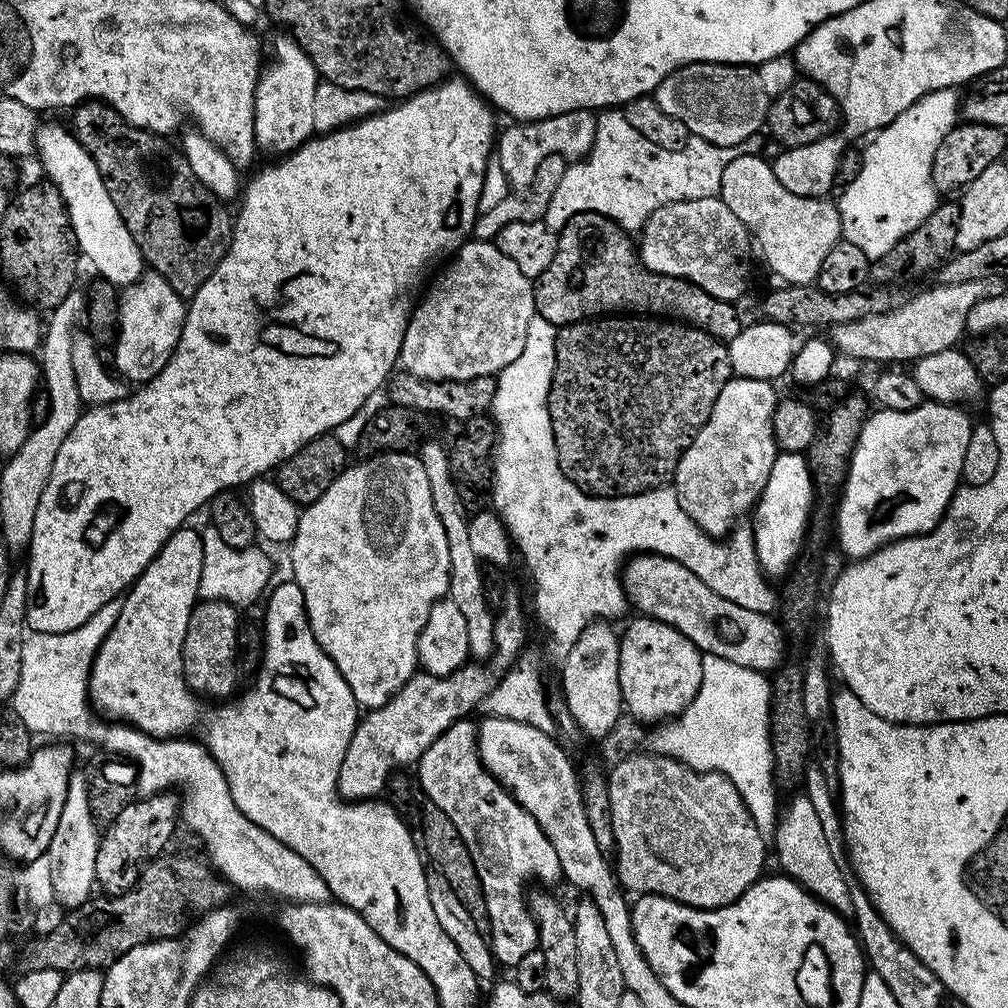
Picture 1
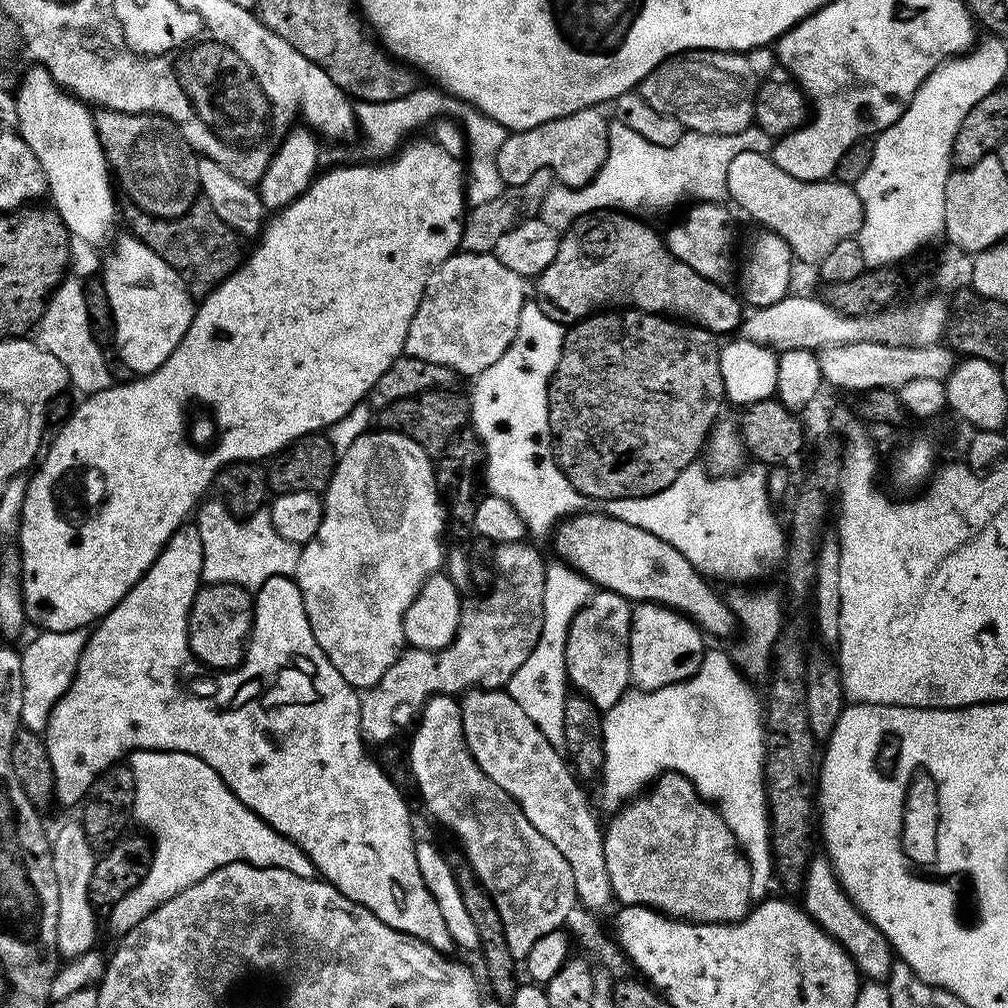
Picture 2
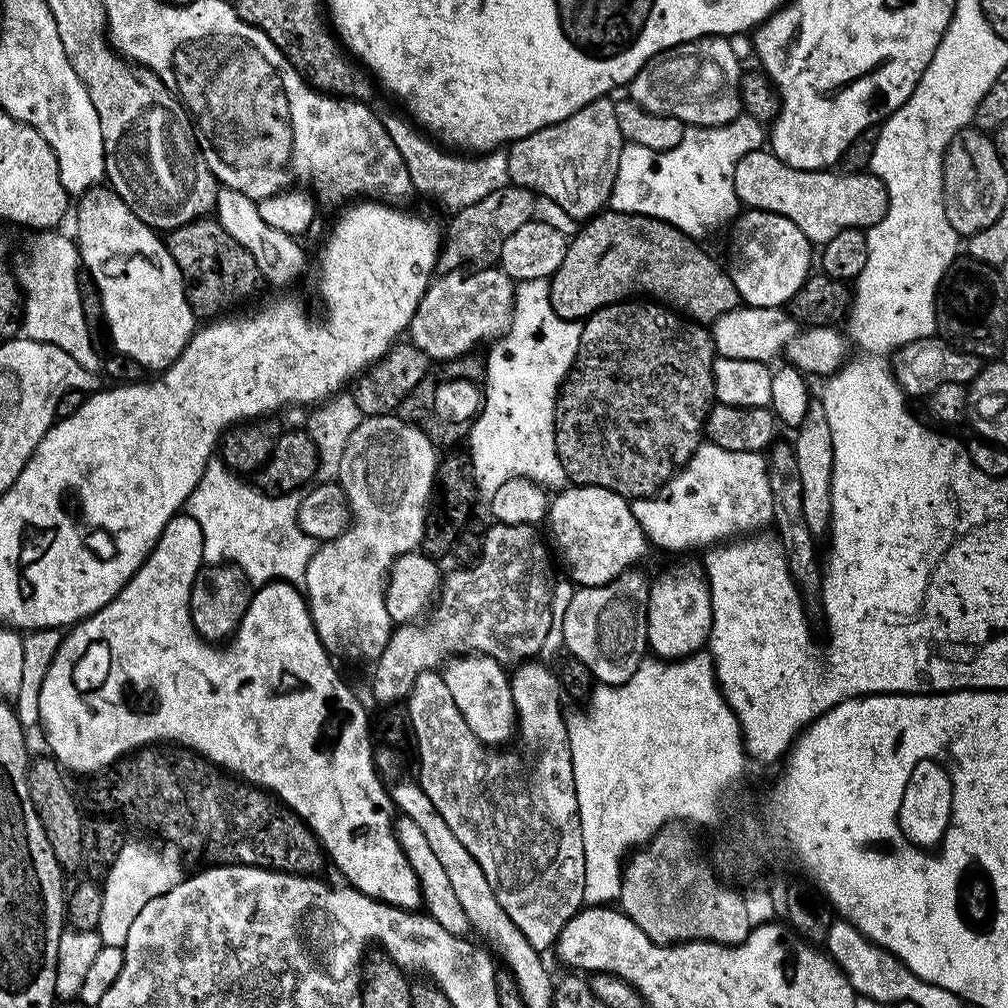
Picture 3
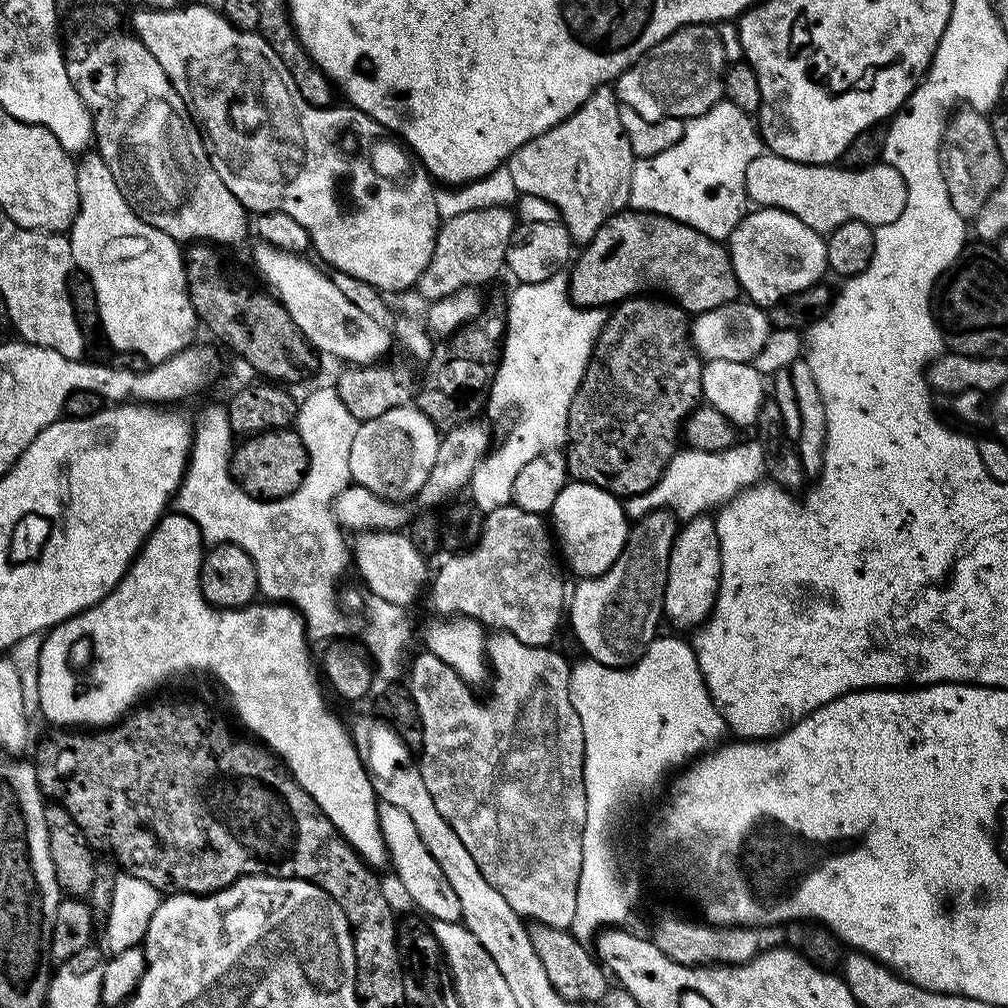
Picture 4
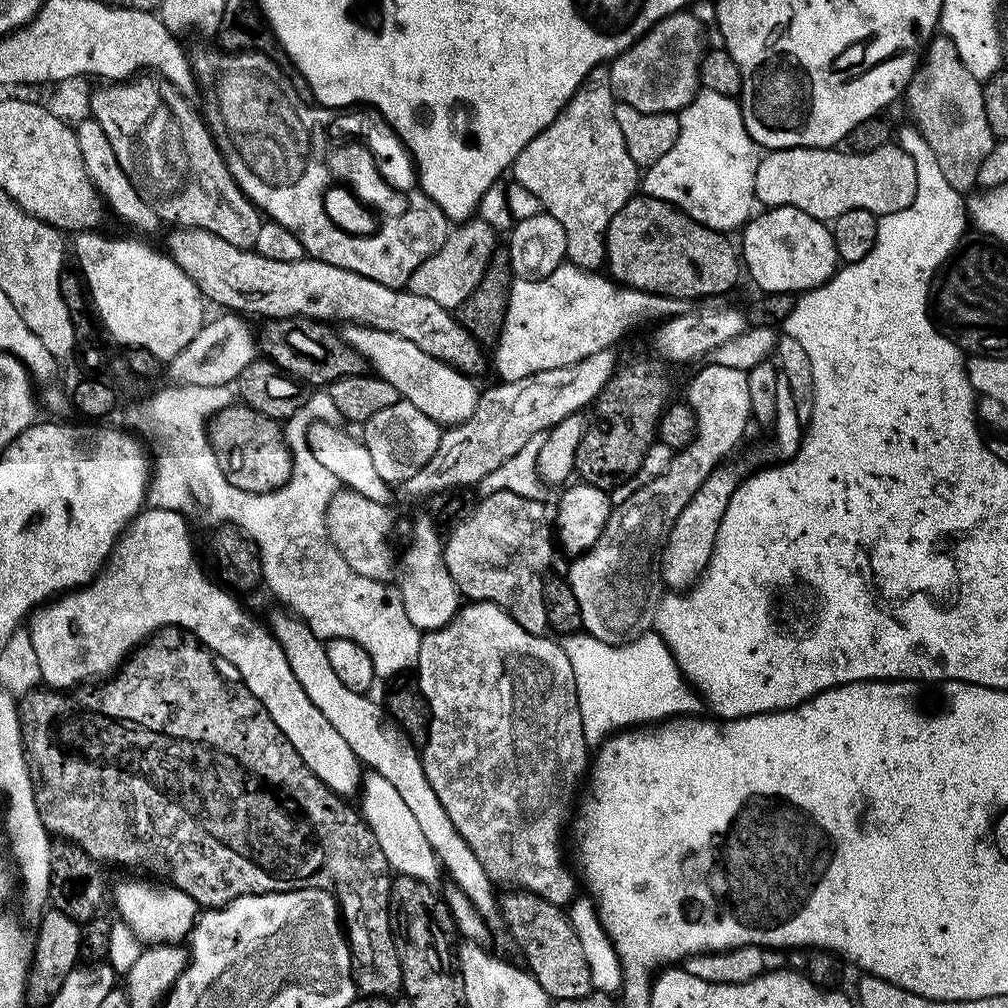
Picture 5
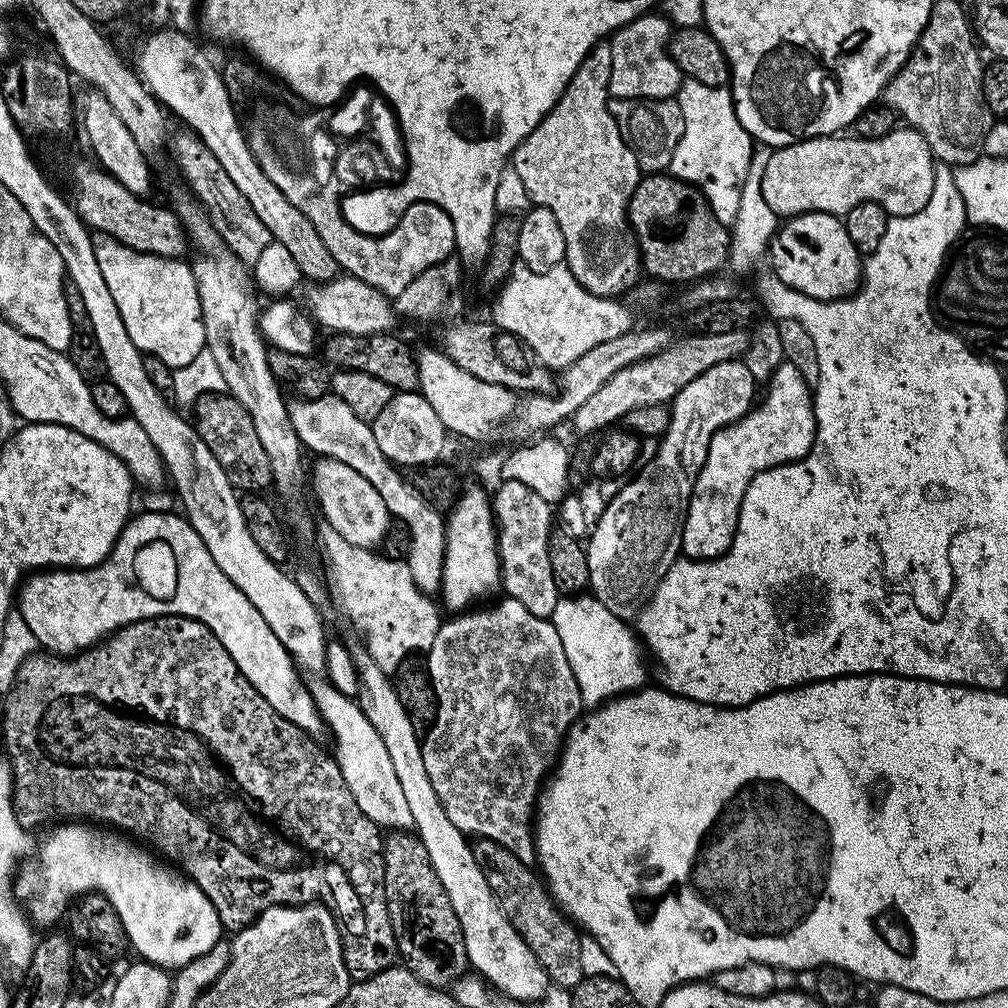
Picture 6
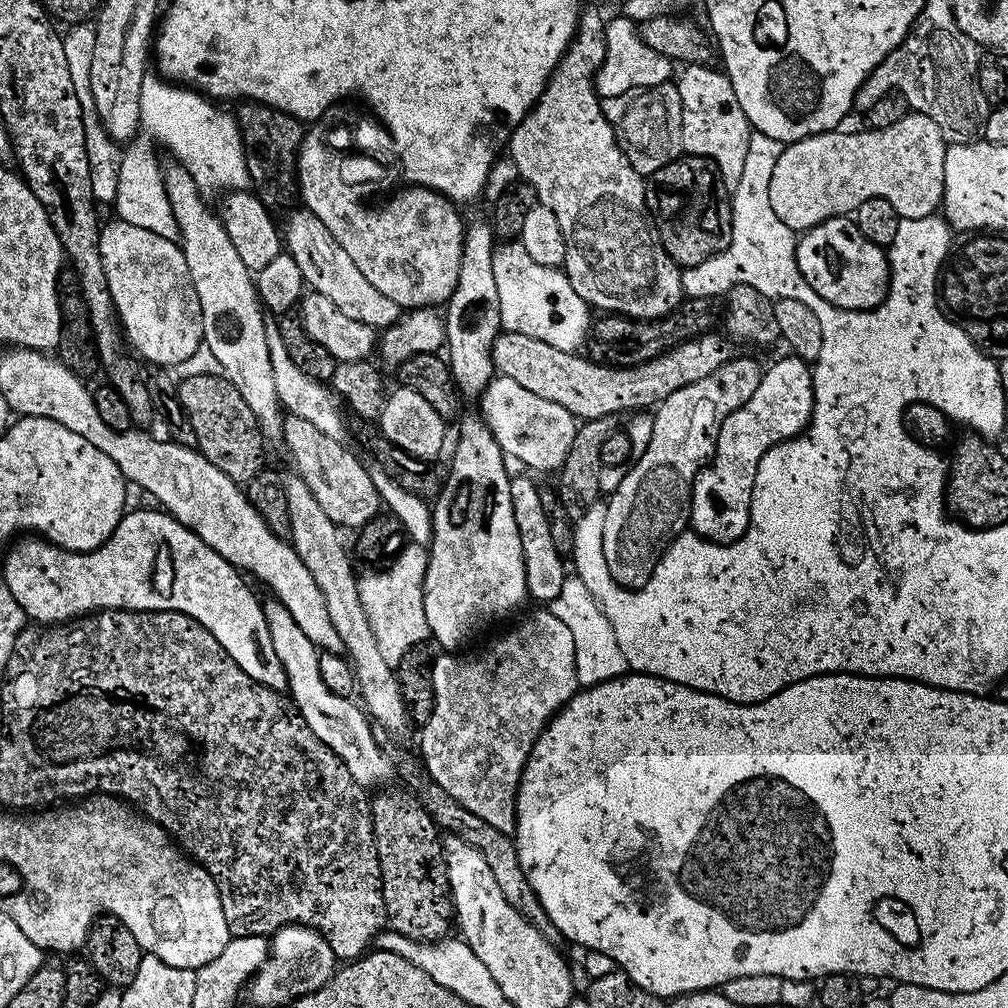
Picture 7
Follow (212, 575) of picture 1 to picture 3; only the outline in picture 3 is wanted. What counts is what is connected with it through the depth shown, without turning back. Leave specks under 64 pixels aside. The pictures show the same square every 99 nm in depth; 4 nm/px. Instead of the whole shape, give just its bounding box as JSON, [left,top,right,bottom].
[186,458,318,585]

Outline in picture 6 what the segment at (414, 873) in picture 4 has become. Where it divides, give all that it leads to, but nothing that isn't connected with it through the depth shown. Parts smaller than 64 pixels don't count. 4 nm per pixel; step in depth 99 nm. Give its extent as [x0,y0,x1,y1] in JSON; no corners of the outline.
[306,678,413,829]

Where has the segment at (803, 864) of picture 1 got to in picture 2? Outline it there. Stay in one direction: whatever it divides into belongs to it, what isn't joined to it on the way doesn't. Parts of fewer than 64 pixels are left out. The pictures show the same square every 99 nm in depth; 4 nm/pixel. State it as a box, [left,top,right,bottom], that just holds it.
[802,855,894,982]

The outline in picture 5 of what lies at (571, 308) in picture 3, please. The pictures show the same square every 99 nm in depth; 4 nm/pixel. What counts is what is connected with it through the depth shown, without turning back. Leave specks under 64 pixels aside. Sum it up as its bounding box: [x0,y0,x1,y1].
[606,194,742,302]

